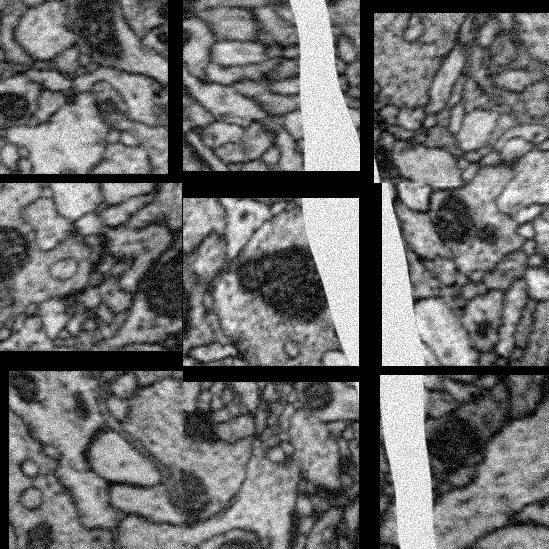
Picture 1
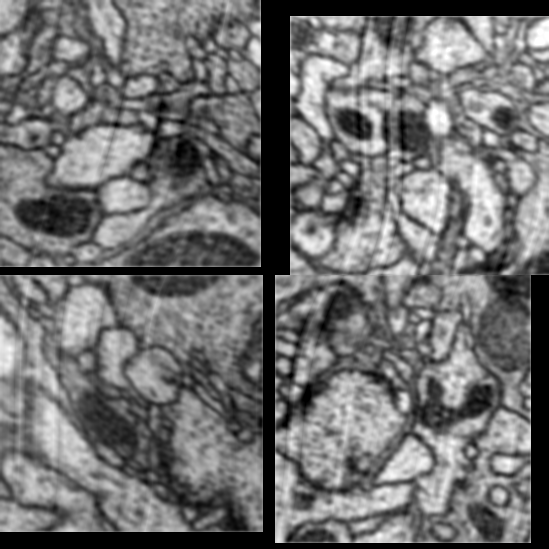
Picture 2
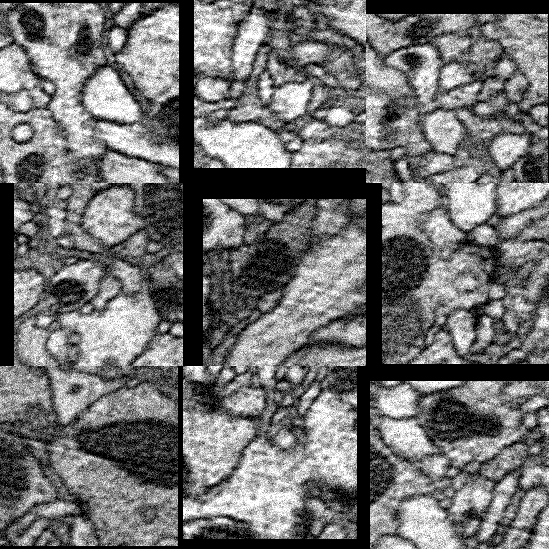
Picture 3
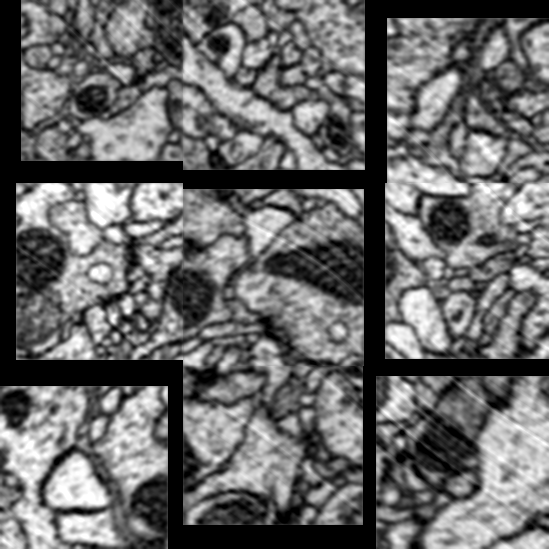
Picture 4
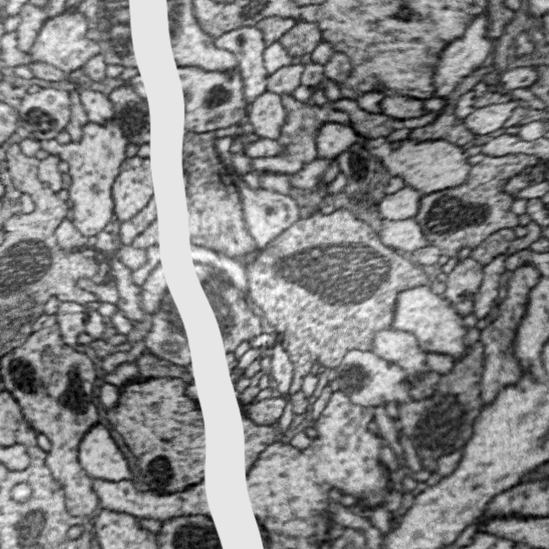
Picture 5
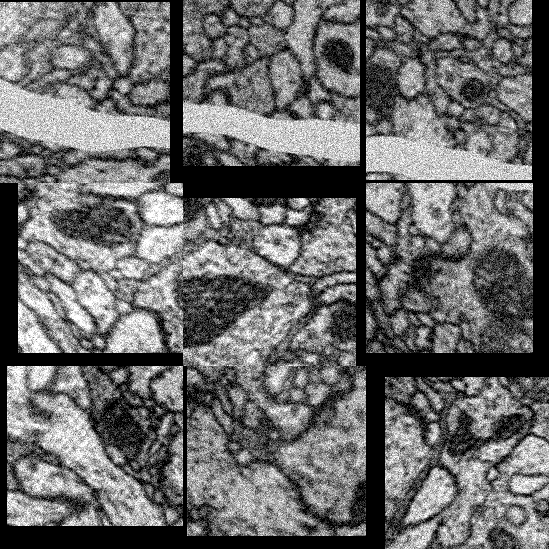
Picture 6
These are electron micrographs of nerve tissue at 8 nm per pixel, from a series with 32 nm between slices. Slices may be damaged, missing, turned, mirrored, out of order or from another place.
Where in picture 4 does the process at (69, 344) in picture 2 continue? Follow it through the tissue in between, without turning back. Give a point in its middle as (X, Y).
(420, 308)

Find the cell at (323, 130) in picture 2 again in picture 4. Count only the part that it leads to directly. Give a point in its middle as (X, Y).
(225, 47)

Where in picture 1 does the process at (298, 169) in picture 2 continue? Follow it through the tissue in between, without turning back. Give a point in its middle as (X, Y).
(215, 135)

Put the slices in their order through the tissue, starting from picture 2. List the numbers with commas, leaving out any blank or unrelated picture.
2, 6, 5, 3, 1, 4

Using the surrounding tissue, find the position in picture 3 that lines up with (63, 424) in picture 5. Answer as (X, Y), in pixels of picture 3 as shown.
(71, 70)

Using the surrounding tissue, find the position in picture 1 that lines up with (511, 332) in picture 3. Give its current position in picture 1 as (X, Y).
(104, 319)

